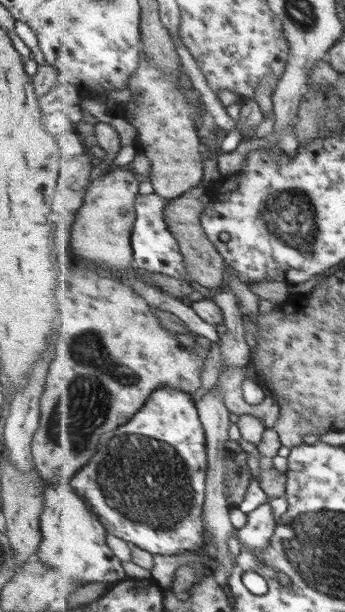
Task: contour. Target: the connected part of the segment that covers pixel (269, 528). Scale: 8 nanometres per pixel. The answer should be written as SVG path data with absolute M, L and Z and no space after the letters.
M262 504L251 512L248 524L238 532L242 549L255 550L256 554L261 555L271 545L277 528L273 504Z

